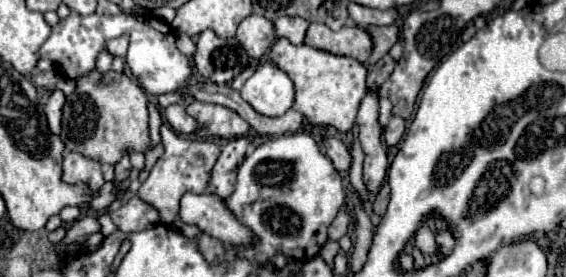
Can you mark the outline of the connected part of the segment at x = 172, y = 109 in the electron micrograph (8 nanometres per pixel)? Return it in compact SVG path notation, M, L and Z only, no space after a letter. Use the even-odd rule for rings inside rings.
M171 104L165 108L165 118L167 122L171 124L171 128L175 132L181 132L181 134L195 134L197 130L197 122L195 118L189 118L189 114L185 112L185 106L183 104Z

